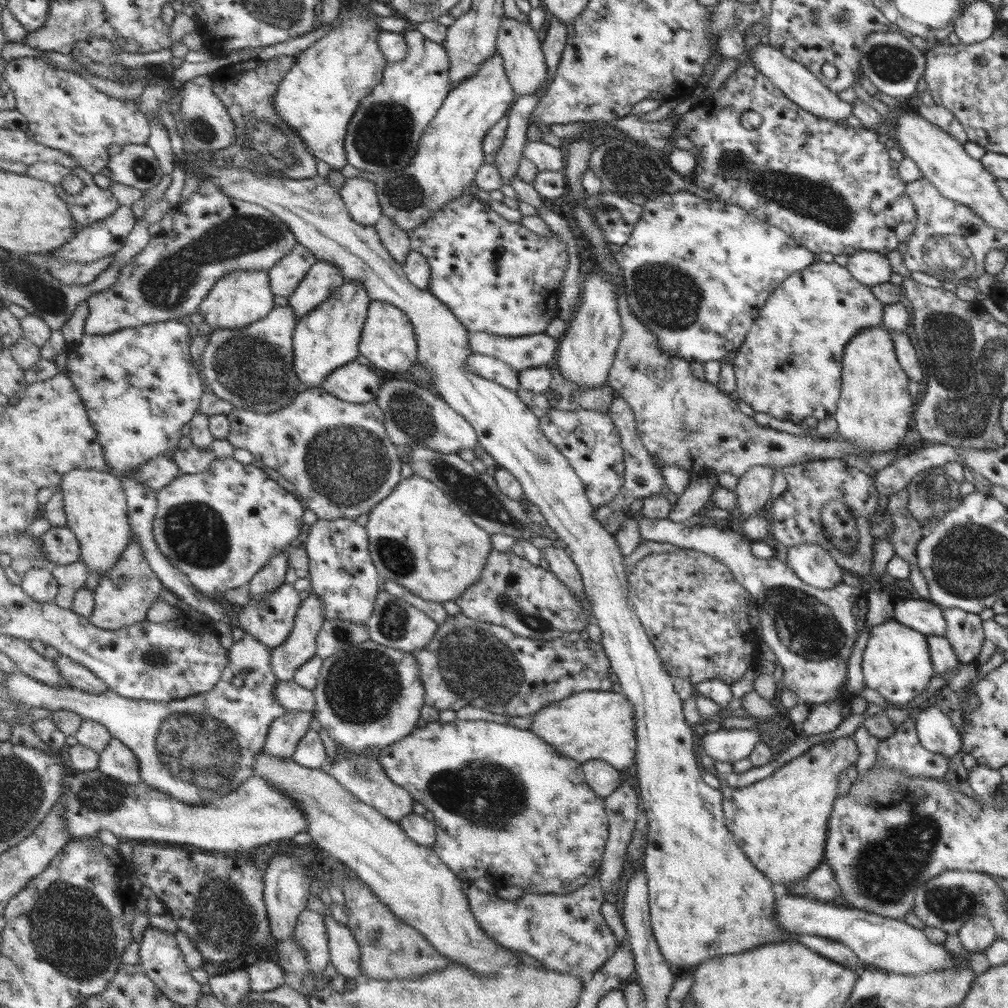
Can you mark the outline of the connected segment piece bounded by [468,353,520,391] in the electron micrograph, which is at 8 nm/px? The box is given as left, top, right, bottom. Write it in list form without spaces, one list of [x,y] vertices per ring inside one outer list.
[[[474,353],[468,358],[468,367],[481,378],[493,380],[514,391],[520,388],[519,373],[501,359]]]

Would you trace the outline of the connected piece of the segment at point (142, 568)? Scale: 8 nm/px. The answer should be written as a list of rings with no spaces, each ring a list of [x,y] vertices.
[[[132,541],[109,574],[103,575],[95,590],[96,608],[89,621],[101,629],[119,630],[141,623],[147,618],[151,604],[157,602],[165,588],[149,564],[141,543]]]

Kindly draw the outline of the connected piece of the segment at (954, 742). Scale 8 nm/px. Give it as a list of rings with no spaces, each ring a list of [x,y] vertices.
[[[929,706],[915,715],[913,729],[923,753],[951,757],[962,748],[960,736],[949,718],[934,706]]]

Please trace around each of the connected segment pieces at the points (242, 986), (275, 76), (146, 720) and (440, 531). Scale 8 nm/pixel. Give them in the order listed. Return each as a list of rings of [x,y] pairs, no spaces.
[[[247,967],[213,975],[209,978],[209,985],[212,993],[227,1006],[239,1004],[241,999],[252,991]]]
[[[281,55],[272,59],[248,59],[231,66],[216,70],[210,77],[213,79],[213,90],[222,100],[224,106],[236,122],[237,144],[211,154],[211,164],[217,168],[245,168],[249,171],[262,171],[263,174],[303,180],[316,178],[317,162],[307,149],[299,133],[285,121],[275,107],[276,92],[281,81],[296,64],[296,56]]]
[[[244,632],[241,640],[232,644],[229,664],[213,690],[176,701],[135,700],[125,698],[111,689],[91,694],[71,685],[57,687],[45,684],[22,672],[2,671],[4,685],[12,699],[28,708],[72,710],[84,720],[103,724],[113,737],[122,740],[137,755],[141,778],[149,786],[188,804],[204,804],[221,794],[237,790],[250,776],[256,774],[256,758],[264,750],[273,722],[287,712],[274,693],[278,678],[271,666],[273,649],[253,637]]]
[[[414,474],[411,478],[402,479],[397,490],[393,490],[389,498],[384,498],[368,516],[369,550],[373,562],[386,580],[393,580],[413,594],[441,604],[457,600],[469,590],[469,586],[481,582],[484,566],[494,549],[491,534],[428,478]]]

